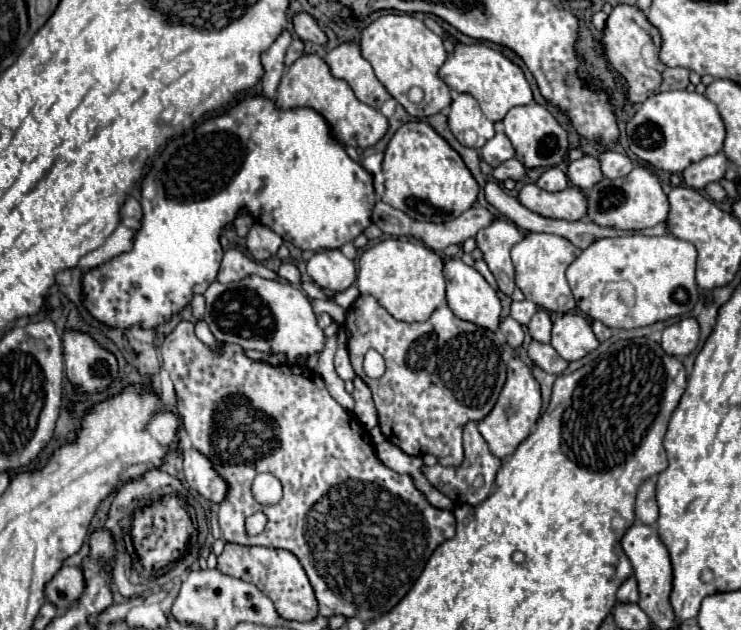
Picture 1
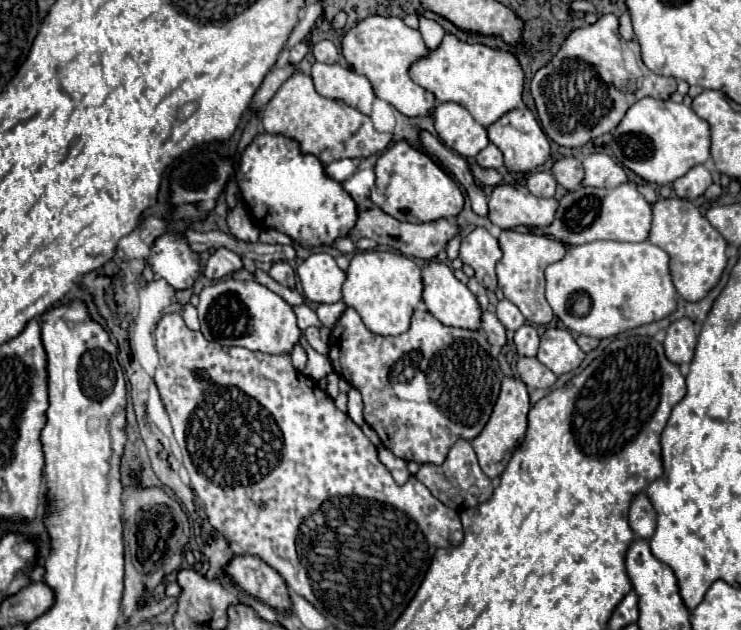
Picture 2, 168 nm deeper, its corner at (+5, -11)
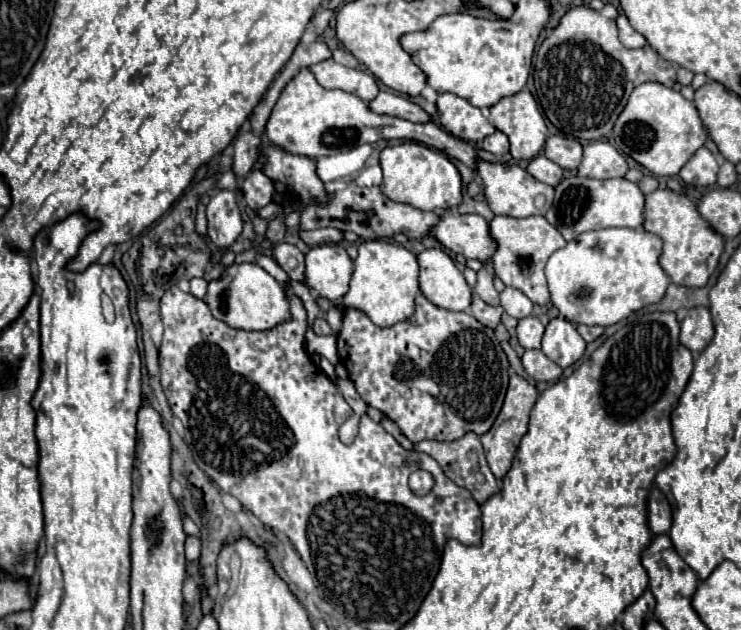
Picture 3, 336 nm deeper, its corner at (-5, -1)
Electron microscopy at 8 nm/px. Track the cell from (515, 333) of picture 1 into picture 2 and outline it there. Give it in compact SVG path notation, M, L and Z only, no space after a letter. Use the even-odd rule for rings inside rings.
M483 312L483 314L481 314L481 326L479 326L479 330L487 336L487 342L489 342L491 346L499 346L499 348L501 348L501 346L507 344L505 328L503 328L503 324L497 320L495 314Z

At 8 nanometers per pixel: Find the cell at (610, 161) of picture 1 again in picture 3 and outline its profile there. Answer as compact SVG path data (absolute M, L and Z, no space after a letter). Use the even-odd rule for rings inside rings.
M589 142L583 148L583 162L577 170L585 178L619 178L629 170L627 160L609 142Z

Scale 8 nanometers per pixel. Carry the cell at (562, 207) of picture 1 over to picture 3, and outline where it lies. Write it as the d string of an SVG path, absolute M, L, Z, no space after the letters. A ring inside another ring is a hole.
M481 160L477 174L481 176L481 180L485 184L485 198L487 198L489 208L493 210L493 214L525 218L525 216L533 216L533 214L543 216L551 208L555 188L547 186L543 182L537 182L525 168L521 168L517 164L513 164L513 166L501 164L501 162L489 164L489 162Z

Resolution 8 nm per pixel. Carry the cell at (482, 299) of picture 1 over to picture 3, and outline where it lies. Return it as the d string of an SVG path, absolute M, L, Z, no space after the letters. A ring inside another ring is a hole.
M443 248L423 250L419 256L419 288L427 300L445 310L469 310L473 288Z

